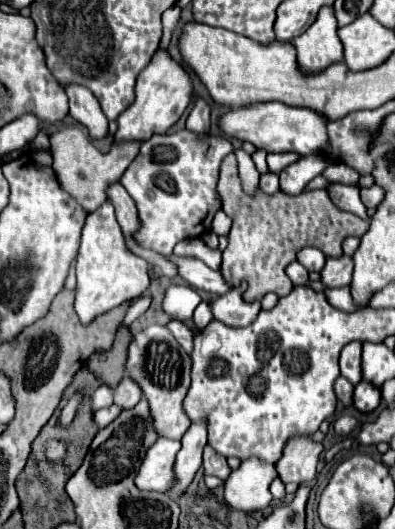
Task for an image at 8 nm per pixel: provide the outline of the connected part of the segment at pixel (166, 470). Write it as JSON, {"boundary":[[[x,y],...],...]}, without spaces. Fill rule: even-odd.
{"boundary":[[[160,437],[138,471],[136,483],[142,491],[168,491],[174,485],[174,461],[180,449],[180,441]]]}

